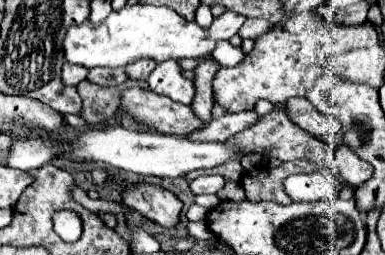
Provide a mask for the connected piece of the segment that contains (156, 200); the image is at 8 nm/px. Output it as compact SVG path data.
M139 184L127 190L125 204L165 228L177 226L183 208L183 202L177 196L173 196L169 190L147 184Z

